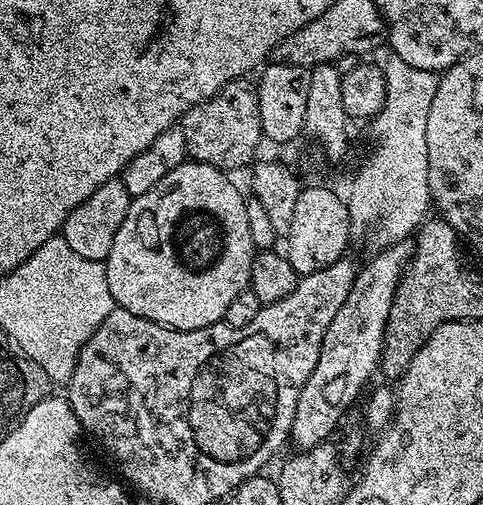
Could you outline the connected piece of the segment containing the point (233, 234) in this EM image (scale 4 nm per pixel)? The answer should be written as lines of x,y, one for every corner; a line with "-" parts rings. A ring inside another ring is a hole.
184,161
181,166
174,168
150,192
132,199
130,208
126,212
126,220
122,220
122,228
118,228
118,236
114,236
114,244
110,244
110,256
104,259
106,284
110,284
110,296
119,309
134,312
134,316
142,316
151,322
169,326
171,330
197,330
214,325
223,319
226,308
230,308
230,300
238,296
248,285
248,277
252,271
254,247
250,240
250,220
246,220
248,203
245,195
240,195
240,190
231,182
229,175
223,170
214,168
205,162

